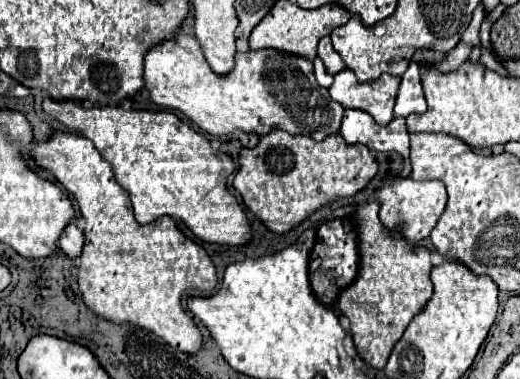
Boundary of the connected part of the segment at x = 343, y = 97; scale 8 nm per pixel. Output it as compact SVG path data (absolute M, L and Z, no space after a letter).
M342 70L334 76L330 96L344 108L368 112L378 124L386 126L394 118L394 98L400 78L382 74L382 78L360 84L352 70Z

